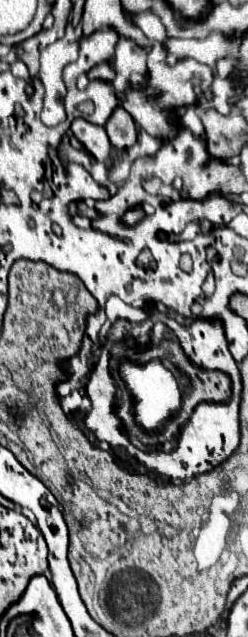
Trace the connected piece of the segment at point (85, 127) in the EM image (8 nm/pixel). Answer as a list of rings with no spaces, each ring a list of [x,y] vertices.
[[[77,118],[71,123],[70,130],[85,149],[88,149],[96,157],[96,161],[104,163],[108,159],[108,153],[110,153],[108,145],[112,145],[112,143],[108,139],[106,127],[92,125],[86,119]]]

